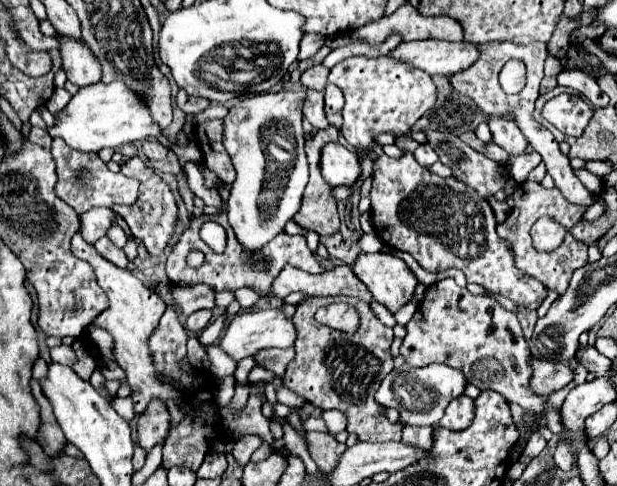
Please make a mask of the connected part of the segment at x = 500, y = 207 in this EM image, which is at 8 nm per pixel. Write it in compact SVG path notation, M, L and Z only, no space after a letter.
M494 196L489 197L489 204L494 211L497 223L503 222L510 213L508 210L511 211L511 208L507 204L498 202Z

